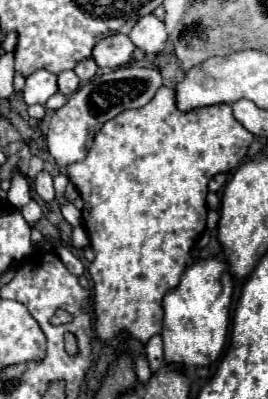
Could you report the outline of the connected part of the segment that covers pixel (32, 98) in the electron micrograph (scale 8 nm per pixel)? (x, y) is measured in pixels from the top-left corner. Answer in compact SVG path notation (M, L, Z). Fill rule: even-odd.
M36 70L26 78L24 100L26 104L46 104L46 100L58 92L56 74L48 70Z

